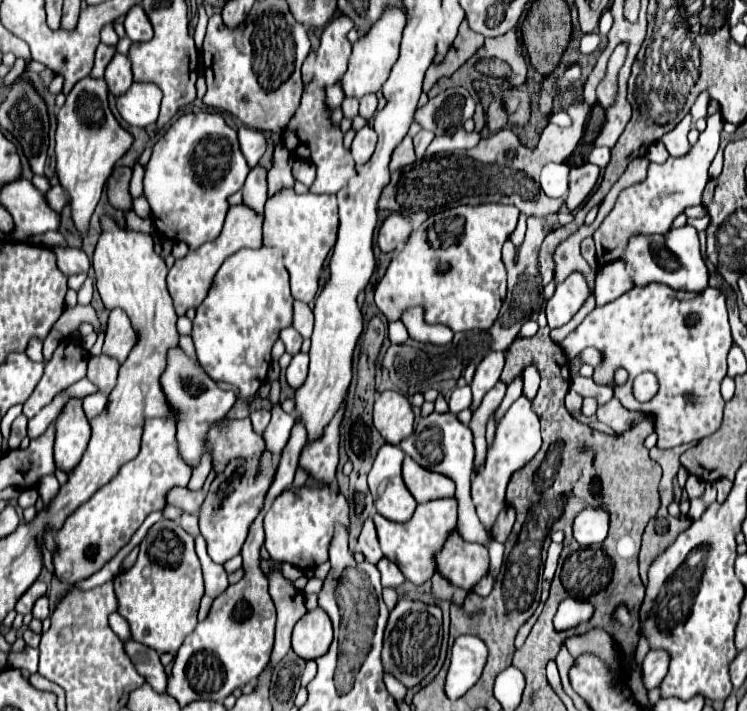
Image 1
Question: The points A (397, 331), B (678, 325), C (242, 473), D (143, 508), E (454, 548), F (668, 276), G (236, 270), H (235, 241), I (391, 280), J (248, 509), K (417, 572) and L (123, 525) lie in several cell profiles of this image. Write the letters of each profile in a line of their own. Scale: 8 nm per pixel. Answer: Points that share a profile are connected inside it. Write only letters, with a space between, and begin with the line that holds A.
A
B
C J
D L
E
F
G
H
I
K

